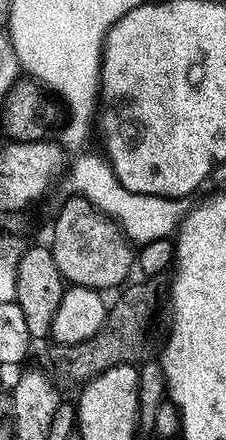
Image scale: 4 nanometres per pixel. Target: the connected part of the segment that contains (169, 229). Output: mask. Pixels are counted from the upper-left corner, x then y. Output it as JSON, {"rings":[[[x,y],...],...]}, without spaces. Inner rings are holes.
{"rings":[[[99,155],[96,161],[91,161],[82,169],[73,164],[70,166],[72,194],[84,197],[96,205],[100,213],[111,218],[128,241],[142,247],[153,243],[153,239],[168,239],[178,230],[179,222],[183,220],[185,205],[182,200],[173,197],[158,197],[157,195],[141,195],[129,191],[116,177],[107,162],[106,156]]]}

